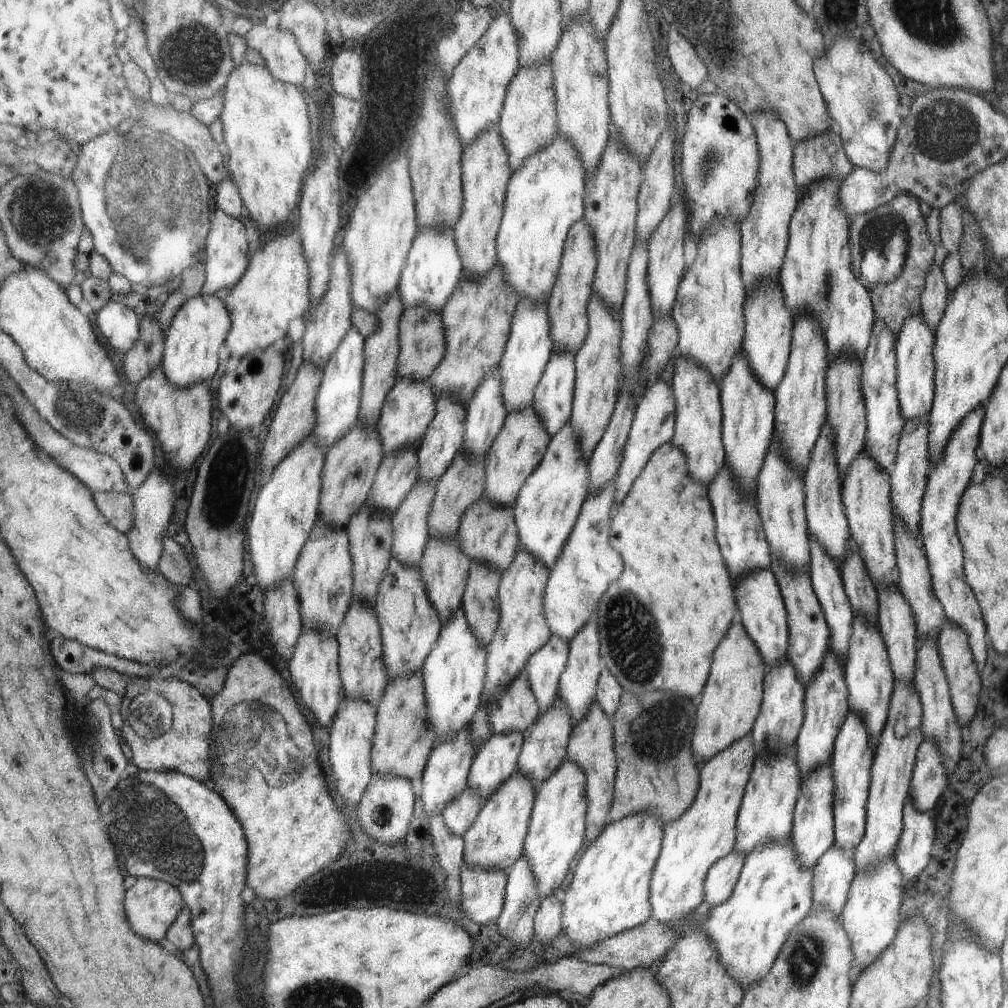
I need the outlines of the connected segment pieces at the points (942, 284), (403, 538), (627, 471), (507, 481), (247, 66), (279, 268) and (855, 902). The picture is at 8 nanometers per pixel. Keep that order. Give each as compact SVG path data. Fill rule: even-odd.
M934 264L925 280L925 291L921 294L921 312L923 320L935 331L944 316L949 299L948 286L941 267Z
M417 480L404 502L391 517L393 539L391 556L406 566L418 567L428 534L428 515L435 495L436 482Z
M661 378L651 382L641 391L637 404L636 418L633 419L629 440L625 444L624 458L616 478L616 505L620 505L632 488L636 477L646 466L649 456L662 444L670 443L675 433L675 396L673 388Z
M532 406L516 412L508 412L508 418L496 442L486 455L486 486L483 496L494 504L513 507L526 478L542 462L550 442L552 437L546 432L545 426Z
M248 61L242 62L238 68L234 67L233 75L230 76L228 87L226 88L226 106L223 112L223 121L225 122L225 138L230 144L230 162L228 168L234 174L234 184L236 184L242 204L246 206L248 214L252 216L251 220L257 224L259 228L274 228L282 222L288 220L288 216L292 214L292 210L298 206L300 200L300 186L304 182L304 176L310 172L310 162L312 162L312 138L310 138L310 120L308 120L308 110L306 110L306 100L300 94L300 90L293 84L284 83L278 80L269 71L267 67L250 64Z
M292 232L290 235L278 236L265 244L264 248L260 245L250 259L249 270L245 272L240 282L233 286L232 294L227 297L230 314L234 316L234 332L230 334L230 340L234 338L233 344L244 344L238 346L238 354L248 355L256 348L270 347L276 340L286 338L290 320L308 314L312 306L309 266L306 264L298 234Z
M894 851L884 856L878 864L856 871L848 898L839 915L854 948L854 966L850 970L850 980L853 982L856 982L862 972L876 963L890 944L893 944L894 936L897 936L901 926L905 874L896 860Z

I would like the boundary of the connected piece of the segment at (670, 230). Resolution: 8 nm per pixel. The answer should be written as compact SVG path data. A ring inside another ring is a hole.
M682 206L672 208L664 220L658 224L658 228L653 232L653 236L648 240L648 270L646 273L646 284L652 302L654 316L660 317L664 314L671 314L673 304L677 295L677 288L685 275L684 267L684 237L688 231L690 216L684 216Z

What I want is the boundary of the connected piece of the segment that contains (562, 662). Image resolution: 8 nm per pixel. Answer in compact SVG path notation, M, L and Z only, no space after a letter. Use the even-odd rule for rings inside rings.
M552 635L544 647L530 656L524 668L541 712L546 712L559 696L560 675L566 668L568 652L569 643Z

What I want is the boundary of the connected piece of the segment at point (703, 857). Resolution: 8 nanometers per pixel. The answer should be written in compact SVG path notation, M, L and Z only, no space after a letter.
M743 736L724 751L703 763L702 792L698 792L698 804L682 812L676 820L665 824L664 845L653 870L650 883L650 908L652 919L672 925L690 916L704 902L704 878L716 862L730 855L737 844L737 815L745 788L752 778L754 756L757 755L752 736Z

